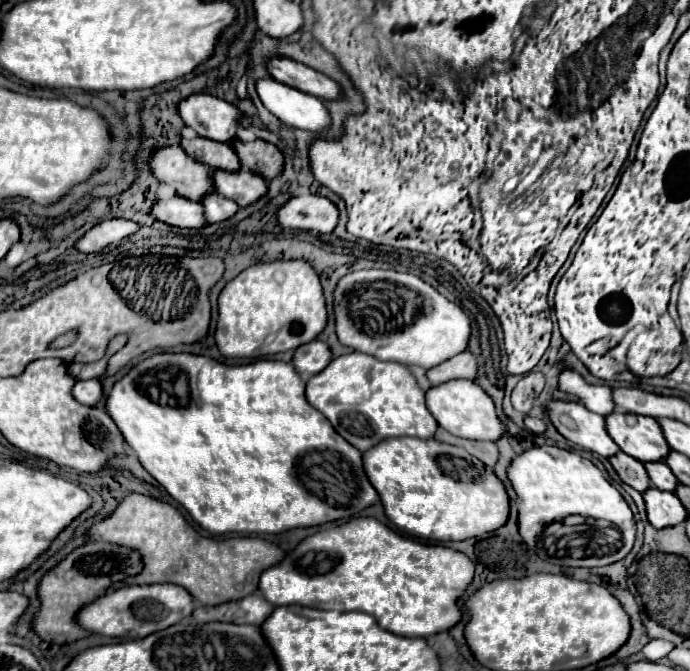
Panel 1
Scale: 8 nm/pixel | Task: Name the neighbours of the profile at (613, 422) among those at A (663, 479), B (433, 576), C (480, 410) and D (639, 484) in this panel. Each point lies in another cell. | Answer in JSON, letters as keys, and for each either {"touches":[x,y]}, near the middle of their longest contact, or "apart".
{"A":{"touches":[654,461]},"B":"apart","C":"apart","D":{"touches":[633,457]}}

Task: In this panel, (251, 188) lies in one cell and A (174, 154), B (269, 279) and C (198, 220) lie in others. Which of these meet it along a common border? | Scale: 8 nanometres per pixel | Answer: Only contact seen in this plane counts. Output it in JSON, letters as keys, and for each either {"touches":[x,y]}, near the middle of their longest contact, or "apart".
{"A":{"touches":[213,181]},"B":"apart","C":"apart"}

